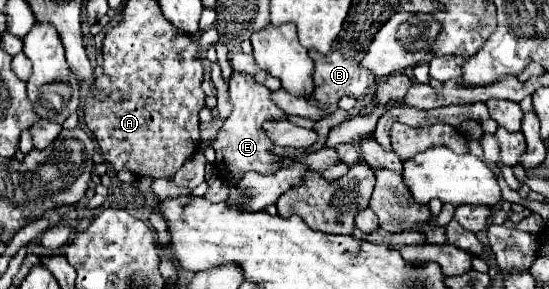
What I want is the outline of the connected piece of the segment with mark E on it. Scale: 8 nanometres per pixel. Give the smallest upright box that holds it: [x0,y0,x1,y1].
[212,72,286,184]

